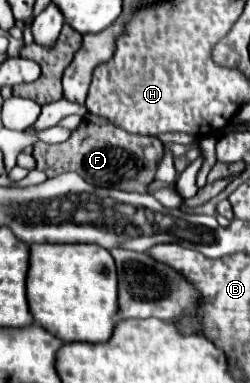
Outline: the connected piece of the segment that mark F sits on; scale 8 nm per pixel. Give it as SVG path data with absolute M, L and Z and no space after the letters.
M86 118L78 124L72 136L60 146L34 146L36 170L44 170L48 178L64 172L78 172L88 184L112 186L128 192L146 192L154 178L158 160L162 158L162 142L156 136L136 136L114 126L92 126Z

